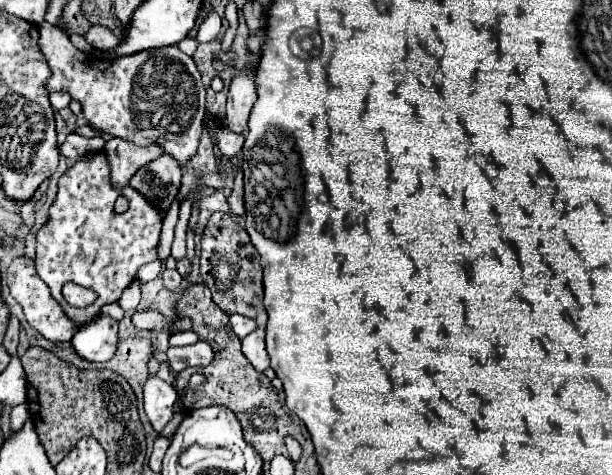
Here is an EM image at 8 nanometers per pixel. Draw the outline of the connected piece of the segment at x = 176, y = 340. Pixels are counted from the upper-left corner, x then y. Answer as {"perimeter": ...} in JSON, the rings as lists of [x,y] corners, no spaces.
{"perimeter":[[[178,332],[170,336],[170,346],[190,346],[196,342],[198,342],[198,336],[194,332]]]}

